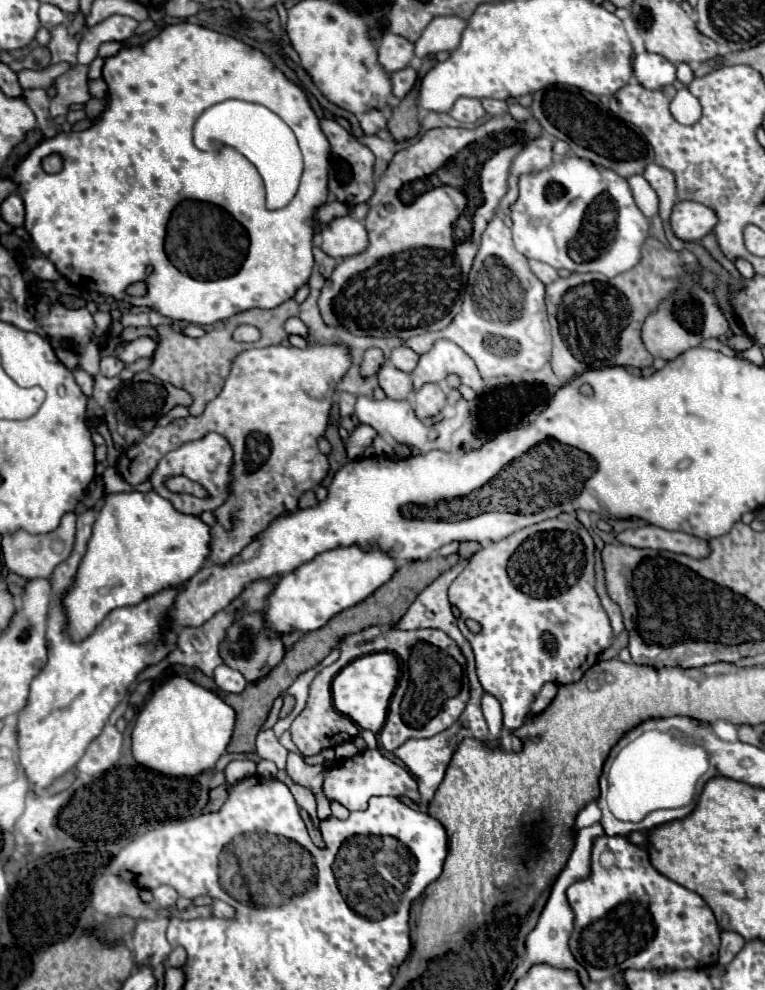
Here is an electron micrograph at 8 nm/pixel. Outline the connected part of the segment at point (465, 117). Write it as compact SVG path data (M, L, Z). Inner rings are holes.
M460 98L452 106L450 116L456 118L458 122L470 124L470 122L478 122L482 116L486 116L486 112L484 112L480 100L476 100L476 98Z

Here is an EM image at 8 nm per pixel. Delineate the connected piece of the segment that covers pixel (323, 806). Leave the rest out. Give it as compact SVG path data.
M288 754L288 764L286 764L286 772L290 774L290 778L312 790L314 798L316 798L316 804L318 804L318 818L328 818L332 812L330 812L330 804L322 792L322 784L324 784L324 768L322 766L310 766L304 762L304 758L300 754Z

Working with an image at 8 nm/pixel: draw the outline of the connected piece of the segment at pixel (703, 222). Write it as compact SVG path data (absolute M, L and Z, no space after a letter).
M682 200L674 204L670 222L674 234L684 242L700 240L706 234L710 234L712 228L716 226L716 212L700 202Z

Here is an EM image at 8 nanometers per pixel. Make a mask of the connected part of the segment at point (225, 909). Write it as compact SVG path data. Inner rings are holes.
M214 900L214 902L212 902L212 914L218 916L218 918L230 918L230 916L234 916L234 908L228 906L226 902Z

